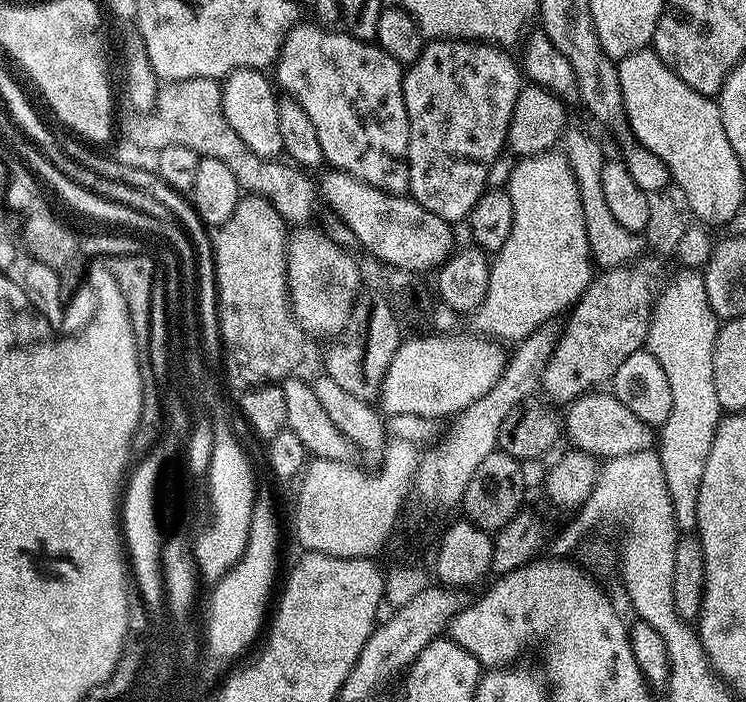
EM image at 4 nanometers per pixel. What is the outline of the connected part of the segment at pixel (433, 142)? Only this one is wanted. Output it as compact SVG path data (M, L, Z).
M428 40L422 50L422 54L418 54L418 58L414 63L407 65L404 73L402 94L406 102L406 118L410 126L410 142L408 143L410 186L408 187L408 192L412 199L419 202L426 210L430 210L430 214L438 214L438 218L447 220L453 226L459 225L459 220L460 223L467 221L468 215L472 213L474 206L478 202L478 198L482 198L482 194L488 188L490 166L494 166L494 162L505 151L508 143L510 118L514 114L514 102L518 98L522 87L521 69L518 67L517 61L515 64L508 55L507 51L501 50L495 44L481 44L474 40Z

